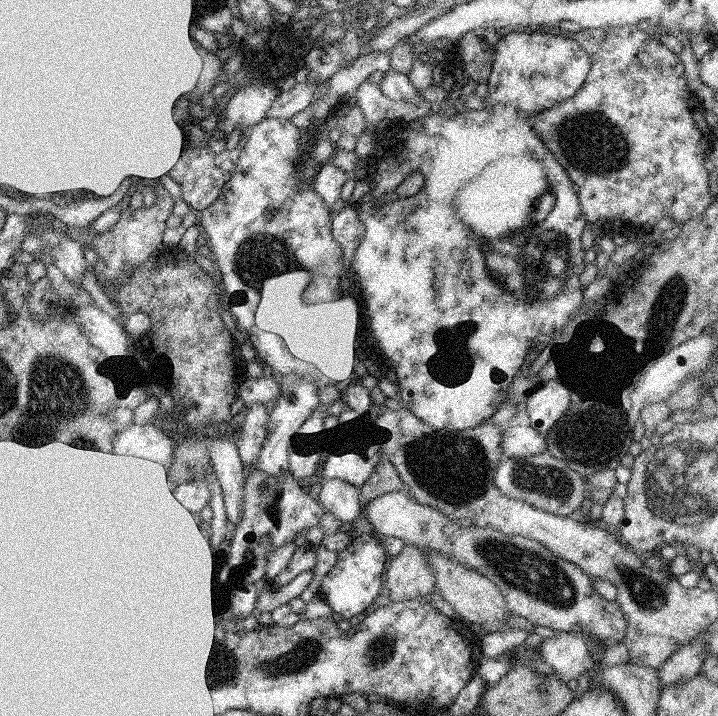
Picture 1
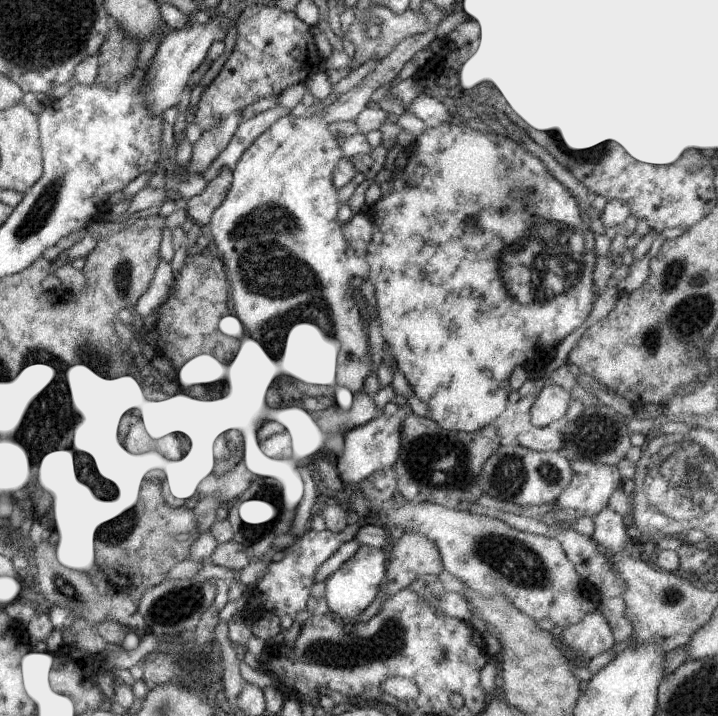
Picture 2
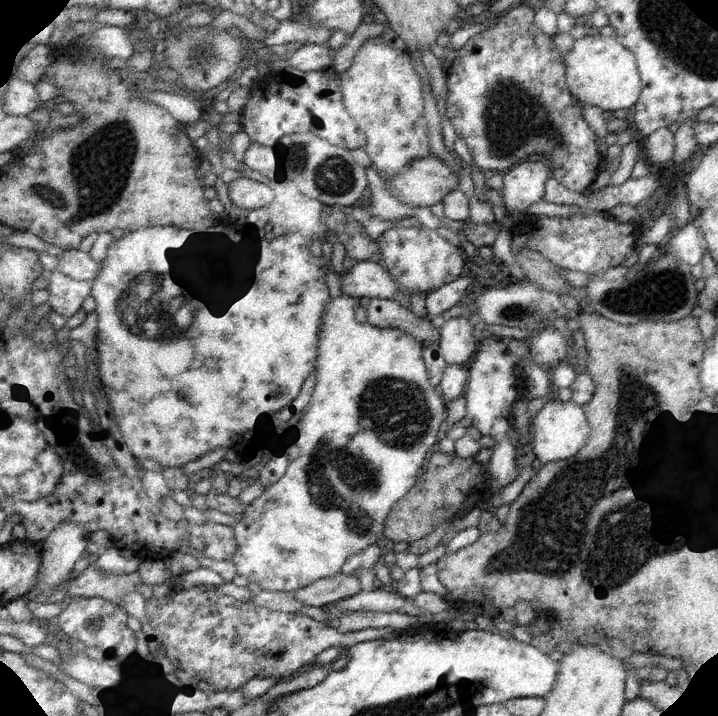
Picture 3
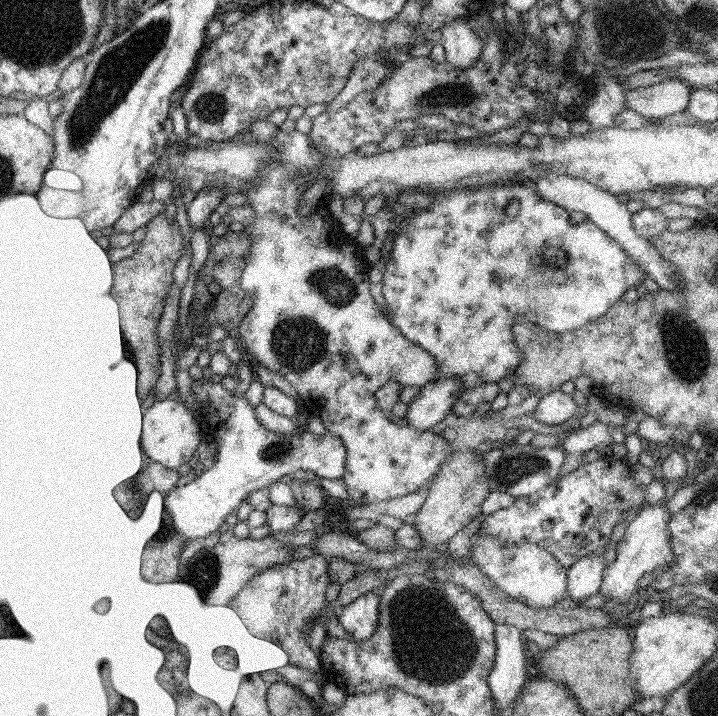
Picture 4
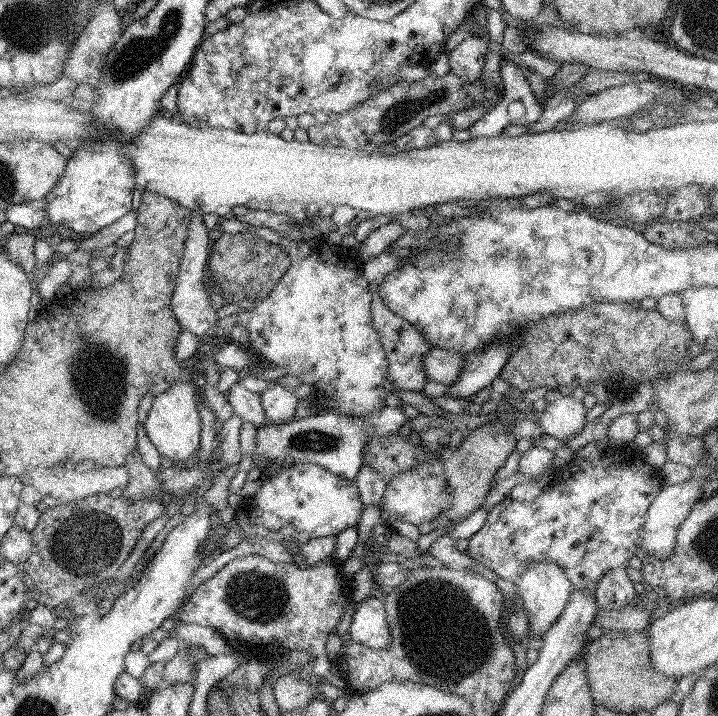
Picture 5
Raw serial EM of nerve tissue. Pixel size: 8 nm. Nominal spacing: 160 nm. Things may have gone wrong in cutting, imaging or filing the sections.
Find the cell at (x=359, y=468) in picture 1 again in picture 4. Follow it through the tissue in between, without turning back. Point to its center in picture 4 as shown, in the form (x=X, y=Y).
(x=438, y=400)

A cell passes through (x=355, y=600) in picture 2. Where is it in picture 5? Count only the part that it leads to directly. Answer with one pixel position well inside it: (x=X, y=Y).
(x=370, y=628)

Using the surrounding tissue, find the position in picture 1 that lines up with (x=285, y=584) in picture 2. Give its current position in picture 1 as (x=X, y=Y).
(x=285, y=584)

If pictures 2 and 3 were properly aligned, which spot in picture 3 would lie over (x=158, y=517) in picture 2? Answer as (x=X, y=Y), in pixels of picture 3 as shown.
(x=615, y=375)

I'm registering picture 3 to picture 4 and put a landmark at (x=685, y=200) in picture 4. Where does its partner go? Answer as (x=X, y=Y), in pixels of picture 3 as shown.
(x=11, y=256)

